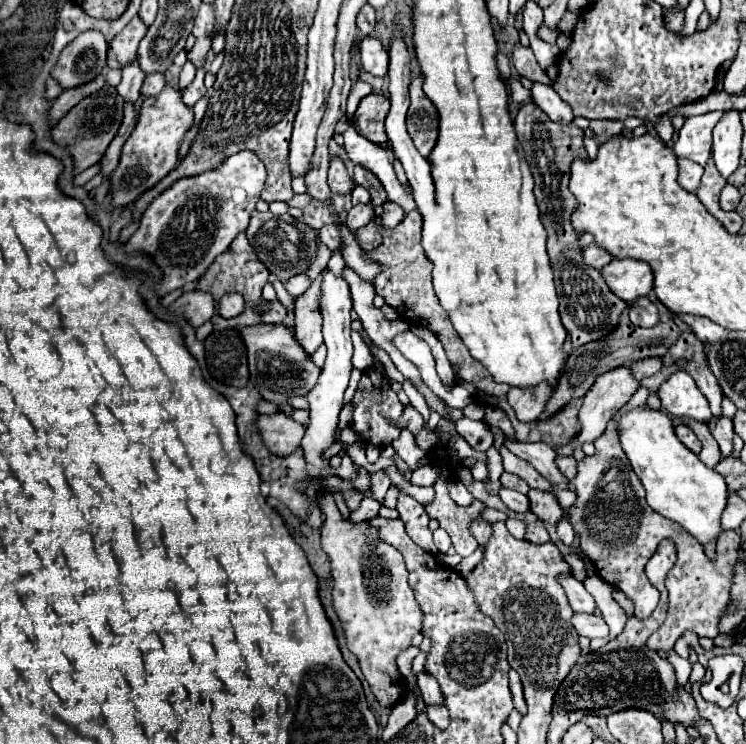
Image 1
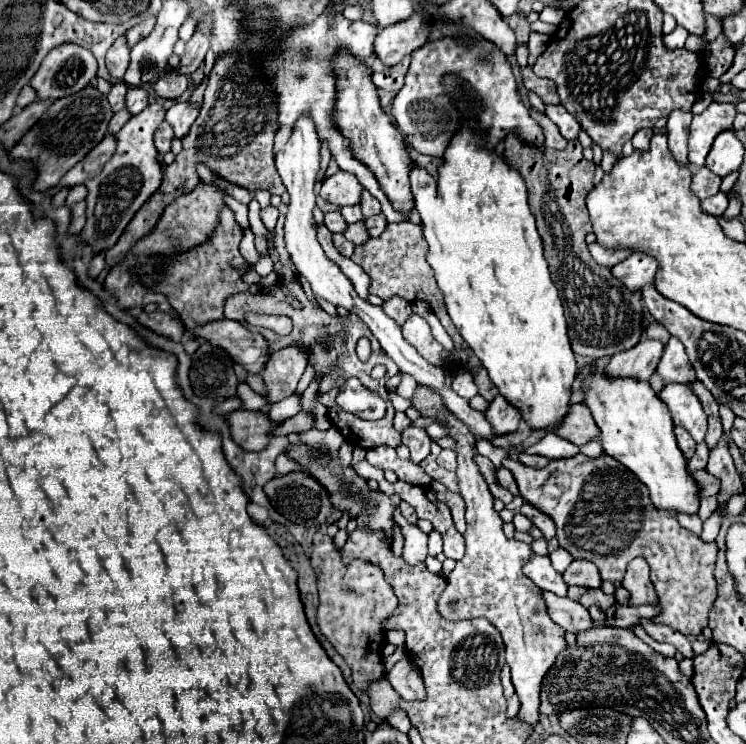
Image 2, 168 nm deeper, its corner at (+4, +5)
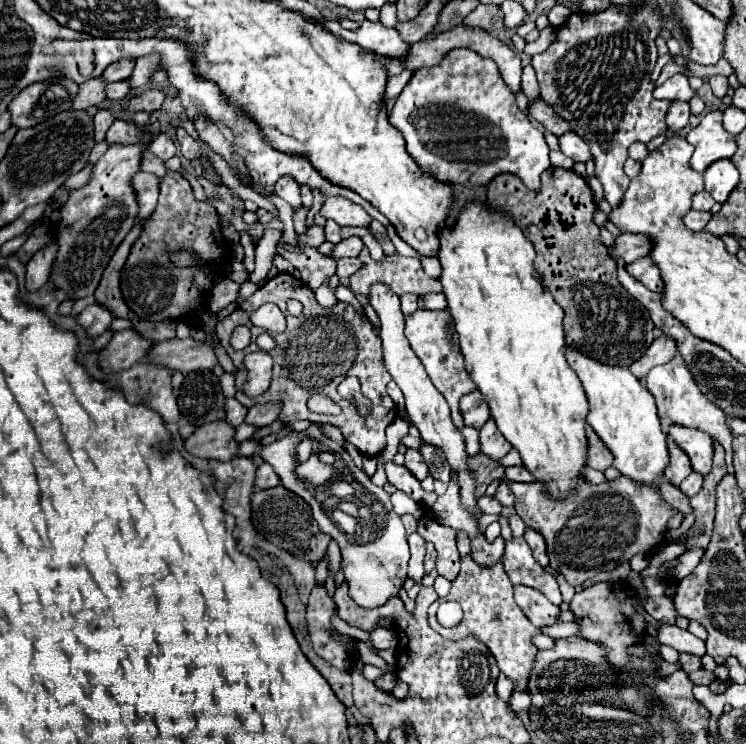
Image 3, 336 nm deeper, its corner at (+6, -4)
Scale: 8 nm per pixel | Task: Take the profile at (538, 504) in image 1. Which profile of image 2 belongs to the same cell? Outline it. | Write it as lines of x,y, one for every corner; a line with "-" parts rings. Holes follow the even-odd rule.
524,502
524,506
520,508
520,512
522,512
534,526
540,528
544,540
552,540
552,538
554,538
554,534
556,534
556,526
554,526
554,522
552,522
546,514
542,514
540,510
534,510
534,506
530,506
528,502

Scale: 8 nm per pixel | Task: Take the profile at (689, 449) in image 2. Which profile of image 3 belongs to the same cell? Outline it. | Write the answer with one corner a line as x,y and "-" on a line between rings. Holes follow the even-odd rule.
670,443
668,451
670,451
670,465
666,467
664,475
670,479
670,483
680,485
682,479
686,479
692,473
692,465
688,463
688,457
684,455
684,451
676,447
676,443

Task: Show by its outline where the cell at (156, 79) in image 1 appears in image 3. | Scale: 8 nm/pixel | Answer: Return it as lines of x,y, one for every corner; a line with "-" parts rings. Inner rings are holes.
116,119
106,133
106,139
108,143
136,143
140,139
138,133
140,129
134,123
126,119

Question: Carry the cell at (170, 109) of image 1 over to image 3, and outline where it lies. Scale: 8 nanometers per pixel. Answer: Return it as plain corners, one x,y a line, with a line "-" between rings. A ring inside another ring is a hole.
144,141
132,145
110,145
110,149
94,165
90,183
72,191
62,207
62,219
58,223
60,249
50,279
66,293
66,297
80,299
94,293
110,257
134,227
138,217
138,195
132,185
132,177
140,171
144,151

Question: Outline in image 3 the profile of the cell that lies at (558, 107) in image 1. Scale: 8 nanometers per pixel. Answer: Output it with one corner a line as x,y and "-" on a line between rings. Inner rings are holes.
568,131
568,133
560,135
558,141
560,141
560,151
562,151
564,155
568,155
570,159
582,161
582,163
586,163
588,159
592,159
592,153
590,153
586,141
580,139
574,131

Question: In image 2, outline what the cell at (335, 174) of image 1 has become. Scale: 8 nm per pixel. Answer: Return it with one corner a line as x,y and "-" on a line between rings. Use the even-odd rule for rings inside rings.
336,172
334,176
326,178
322,182
322,190
320,190
320,196
334,204
334,206
354,206
354,204
360,204
360,194
362,194
362,186
360,182
352,176
352,174
346,174
346,172

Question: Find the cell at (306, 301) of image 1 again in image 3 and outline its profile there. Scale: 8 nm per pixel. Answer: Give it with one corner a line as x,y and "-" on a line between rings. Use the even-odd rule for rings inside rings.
266,403
266,405
252,405
246,415
246,423
256,427
266,427
276,421
276,411
280,411
280,403

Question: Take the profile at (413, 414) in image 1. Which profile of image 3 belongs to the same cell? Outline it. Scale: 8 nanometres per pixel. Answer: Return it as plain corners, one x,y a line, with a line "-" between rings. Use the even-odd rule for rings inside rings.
408,449
408,451
406,451
404,467
406,467
416,479
420,479
420,481
428,475
428,465
424,465
424,457
420,455
420,449

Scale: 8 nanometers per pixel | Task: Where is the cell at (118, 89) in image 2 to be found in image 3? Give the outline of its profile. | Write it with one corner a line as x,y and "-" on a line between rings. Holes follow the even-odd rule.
100,109
100,111
96,113
96,117
94,117
96,141
102,141
102,139
106,137
106,131
108,131
108,127
112,125
114,119
116,119
116,117
114,117
114,113
112,113
110,109

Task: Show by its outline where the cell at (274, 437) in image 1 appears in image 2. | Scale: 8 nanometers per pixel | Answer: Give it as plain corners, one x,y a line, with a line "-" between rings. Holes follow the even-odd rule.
234,410
228,414
230,434
232,440
246,452
260,452
266,448
270,436
270,430
278,424
270,422
266,414
262,412
250,412
250,410

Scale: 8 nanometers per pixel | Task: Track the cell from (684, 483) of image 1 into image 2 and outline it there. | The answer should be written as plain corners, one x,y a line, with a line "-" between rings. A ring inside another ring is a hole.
594,368
582,378
580,388
584,404
590,408
602,432
604,452
632,470
638,480
648,486
654,506
696,514
700,506
698,486
686,468
686,458
682,458
682,452
676,446
670,410
650,384
636,378
610,378

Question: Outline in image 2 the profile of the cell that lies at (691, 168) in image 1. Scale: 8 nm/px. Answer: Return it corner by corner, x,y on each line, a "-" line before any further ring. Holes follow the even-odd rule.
674,110
670,116
668,116
668,124
666,124
666,134
668,134
668,146
674,154
674,158
680,162
680,164
690,164
688,162
688,148
686,148
686,142
688,142
688,128
690,128
690,122
692,122
692,112
682,112
682,110

